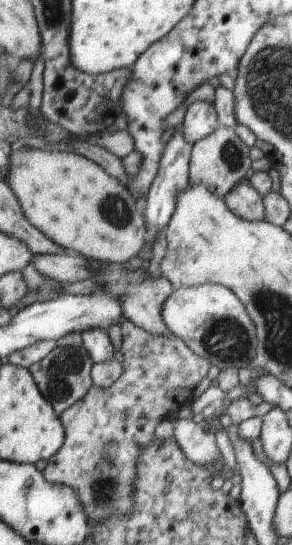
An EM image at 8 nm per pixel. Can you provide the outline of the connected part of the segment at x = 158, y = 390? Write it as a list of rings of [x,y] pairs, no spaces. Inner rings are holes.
[[[130,319],[124,320],[121,329],[123,373],[113,386],[93,386],[84,398],[67,408],[60,416],[66,430],[62,448],[49,461],[43,475],[49,483],[71,486],[79,492],[90,524],[103,521],[114,513],[133,513],[133,496],[140,453],[156,438],[154,430],[162,418],[175,408],[188,402],[195,385],[206,376],[208,361],[200,358],[178,337],[159,337],[136,326]]]

